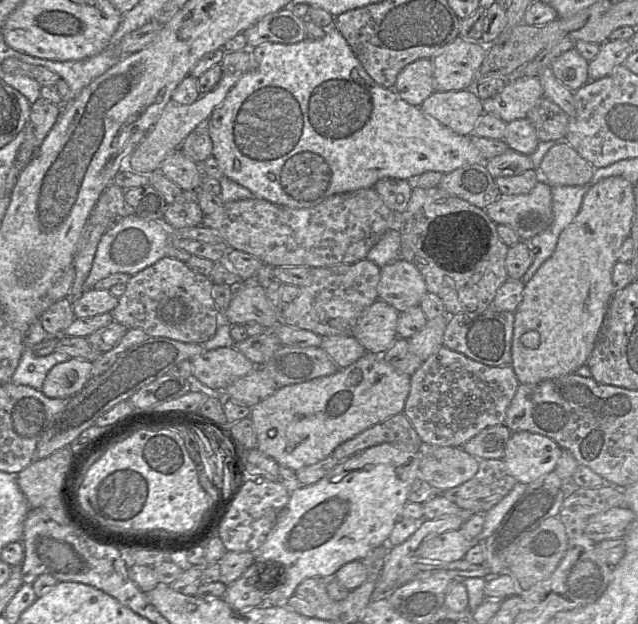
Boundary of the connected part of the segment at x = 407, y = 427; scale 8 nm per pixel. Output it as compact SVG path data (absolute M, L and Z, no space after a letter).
M400 413L345 441L332 452L332 456L343 461L360 451L382 443L393 443L410 452L418 452L422 440L405 414Z

